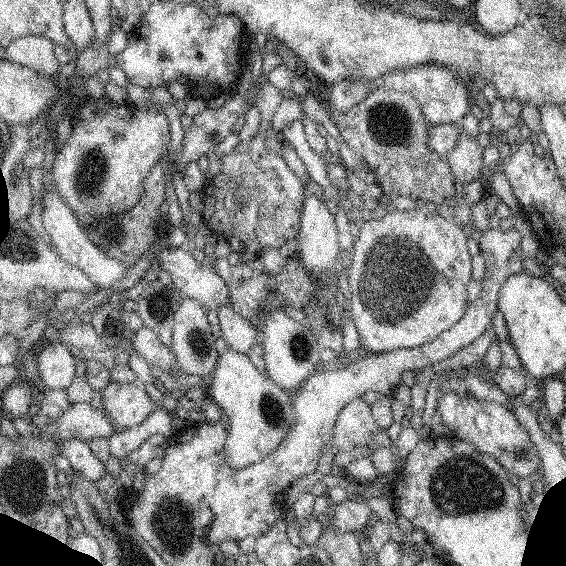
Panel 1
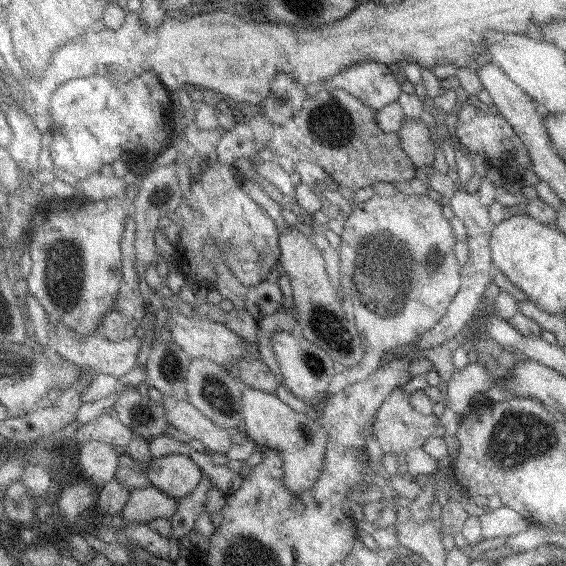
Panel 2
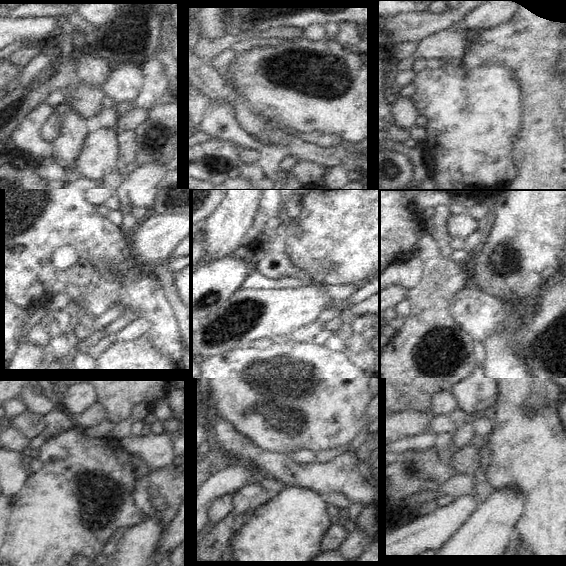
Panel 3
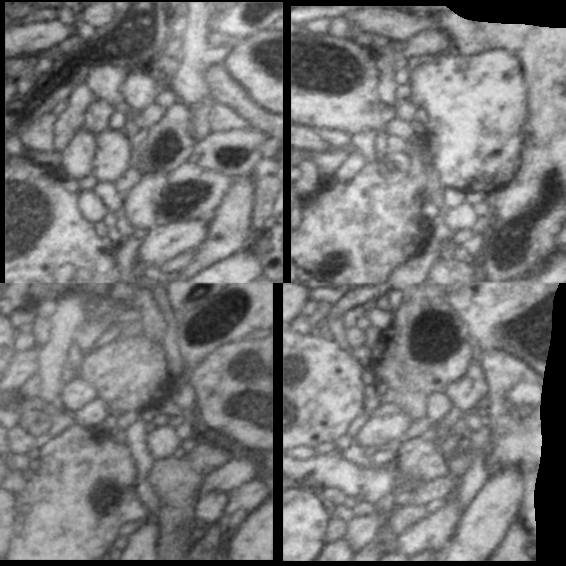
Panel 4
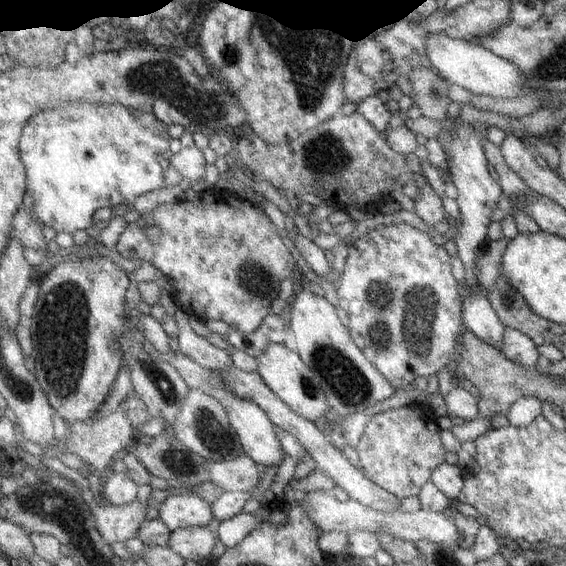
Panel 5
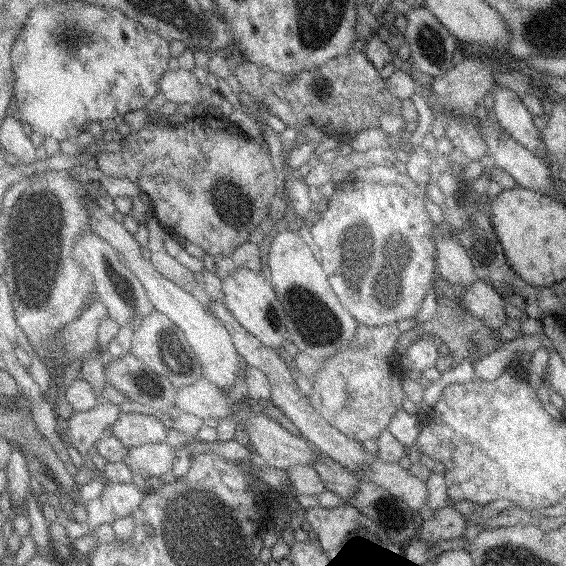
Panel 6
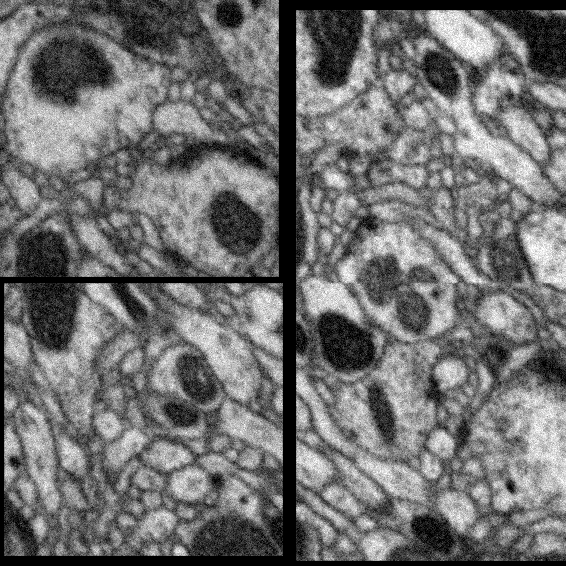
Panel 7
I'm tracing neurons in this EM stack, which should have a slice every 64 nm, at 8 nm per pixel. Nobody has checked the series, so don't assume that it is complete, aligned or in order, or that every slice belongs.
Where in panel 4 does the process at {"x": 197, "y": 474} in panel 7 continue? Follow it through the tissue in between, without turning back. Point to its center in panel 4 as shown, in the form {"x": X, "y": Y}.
{"x": 76, "y": 158}

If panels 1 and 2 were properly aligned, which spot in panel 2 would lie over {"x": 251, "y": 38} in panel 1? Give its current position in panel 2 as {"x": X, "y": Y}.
{"x": 172, "y": 91}

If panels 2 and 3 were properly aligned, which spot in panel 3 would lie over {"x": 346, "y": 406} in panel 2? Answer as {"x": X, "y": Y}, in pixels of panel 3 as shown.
{"x": 157, "y": 321}

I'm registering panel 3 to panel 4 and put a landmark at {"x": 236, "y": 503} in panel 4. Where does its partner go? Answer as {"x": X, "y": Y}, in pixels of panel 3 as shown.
{"x": 244, "y": 502}

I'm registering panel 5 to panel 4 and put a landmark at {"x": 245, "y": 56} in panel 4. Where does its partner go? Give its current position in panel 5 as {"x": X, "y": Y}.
{"x": 70, "y": 394}

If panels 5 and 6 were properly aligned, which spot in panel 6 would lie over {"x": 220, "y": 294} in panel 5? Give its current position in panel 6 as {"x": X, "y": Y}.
{"x": 200, "y": 218}

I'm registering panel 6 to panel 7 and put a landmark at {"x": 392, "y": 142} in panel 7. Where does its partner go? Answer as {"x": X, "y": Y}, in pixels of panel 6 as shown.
{"x": 374, "y": 108}

